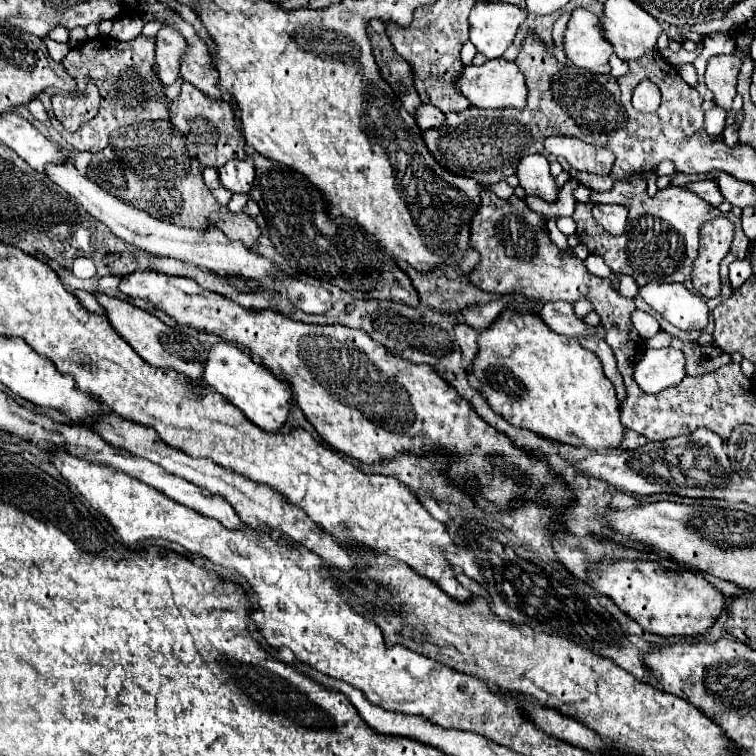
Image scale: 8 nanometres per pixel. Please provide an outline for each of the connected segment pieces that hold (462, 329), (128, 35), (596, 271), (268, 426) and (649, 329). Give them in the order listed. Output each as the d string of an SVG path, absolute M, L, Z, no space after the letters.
M464 321L456 323L454 327L454 333L456 333L456 341L460 345L460 351L462 351L462 359L464 359L464 365L466 367L472 367L474 363L474 357L476 357L476 337L478 337L478 331L468 327Z
M124 15L114 21L114 27L110 31L110 37L118 41L132 41L142 32L144 22L134 15Z
M590 253L590 255L586 257L584 265L590 269L590 273L592 273L592 275L602 277L602 279L608 279L608 281L612 281L612 283L616 285L616 281L618 281L618 279L616 279L616 275L608 269L608 265L604 263L604 259L602 259L600 255L592 255L592 253Z
M218 343L212 347L206 361L204 381L214 391L224 395L232 405L236 405L262 431L268 431L268 433L280 431L290 415L294 397L288 381L282 381L276 375L272 375L264 365L252 361L252 357L240 351L236 345Z
M638 309L632 313L632 323L634 323L634 329L640 333L640 337L644 337L644 339L650 339L652 335L656 335L660 331L658 321L652 315L638 311Z

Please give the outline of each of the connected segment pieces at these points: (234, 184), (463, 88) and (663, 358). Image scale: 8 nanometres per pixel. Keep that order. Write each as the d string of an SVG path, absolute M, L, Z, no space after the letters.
M250 159L228 161L220 171L220 183L232 193L248 195L254 183L254 163Z
M492 59L484 65L464 65L462 73L454 81L454 87L474 105L484 109L498 109L498 107L524 107L526 105L526 85L524 75L520 73L516 63L510 63L506 59Z
M672 347L646 349L634 367L634 381L646 393L658 393L684 379L684 353Z

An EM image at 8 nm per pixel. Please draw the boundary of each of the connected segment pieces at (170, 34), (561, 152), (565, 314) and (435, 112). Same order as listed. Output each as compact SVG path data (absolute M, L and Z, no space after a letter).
M164 27L156 35L156 77L168 87L180 77L180 59L186 53L186 39L180 31Z
M564 135L548 137L544 141L544 147L548 153L556 157L564 157L574 169L590 171L594 175L608 175L614 163L612 151L598 145L584 143L574 137L564 137Z
M566 301L546 303L540 311L540 317L558 335L566 335L566 337L574 337L574 339L582 339L582 337L590 339L590 337L602 337L604 335L602 325L598 325L598 327L588 325L584 319L576 317L574 307Z
M422 103L416 109L416 123L420 125L420 129L432 129L438 127L444 121L444 113L440 109L436 109L434 105L426 105Z

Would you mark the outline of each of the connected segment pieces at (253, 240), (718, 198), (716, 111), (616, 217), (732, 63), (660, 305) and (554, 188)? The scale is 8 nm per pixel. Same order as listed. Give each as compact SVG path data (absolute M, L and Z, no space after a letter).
M168 119L142 121L112 131L108 147L92 155L86 175L104 191L136 209L150 213L152 217L160 217L162 221L198 231L216 227L226 233L226 237L242 241L248 249L252 249L262 235L252 217L244 213L228 213L224 207L216 205L216 199L208 193L208 187L202 181L196 145L188 143Z
M704 179L704 181L690 183L688 189L694 191L698 197L702 197L706 203L710 203L714 207L718 207L724 201L724 197L722 197L722 193L718 189L718 183L714 179Z
M712 107L704 113L704 127L710 133L710 137L718 137L724 131L724 117L726 111L722 107Z
M594 205L592 209L594 219L604 225L604 229L608 229L608 233L612 235L620 235L624 233L626 227L626 217L628 217L628 209L624 205Z
M716 55L706 67L706 87L714 93L716 105L724 105L726 111L732 107L736 95L736 77L740 73L742 59L736 55Z
M648 283L639 289L639 294L656 313L660 313L668 321L672 321L674 327L680 327L680 329L704 329L706 323L708 323L708 307L706 307L706 303L698 295L690 293L680 283Z
M536 153L524 157L516 169L516 175L520 179L520 187L524 187L528 195L542 197L548 203L554 203L558 199L560 187L556 185L556 179L552 177L548 159L544 155Z

